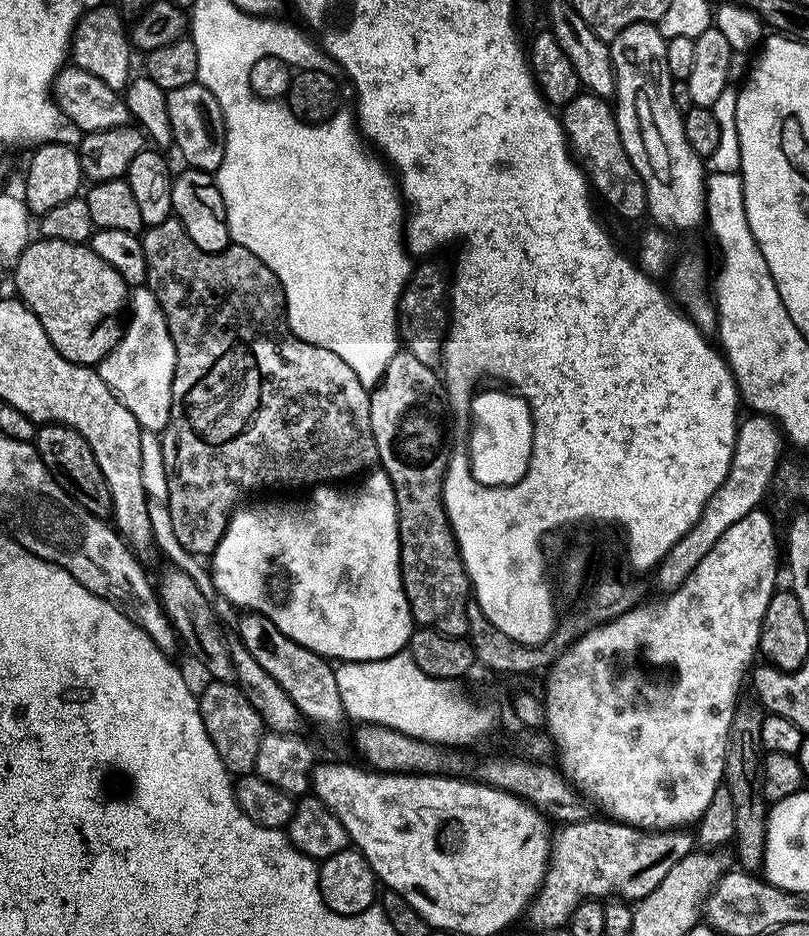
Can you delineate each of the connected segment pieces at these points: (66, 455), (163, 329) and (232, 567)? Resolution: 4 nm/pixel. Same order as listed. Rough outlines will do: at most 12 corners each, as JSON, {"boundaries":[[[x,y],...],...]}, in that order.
{"boundaries":[[[65,424],[37,427],[36,452],[82,510],[112,515],[94,450]],[[147,286],[98,371],[144,432],[172,419],[176,351]],[[317,487],[237,513],[210,557],[230,603],[336,662],[414,631],[396,495]]]}

